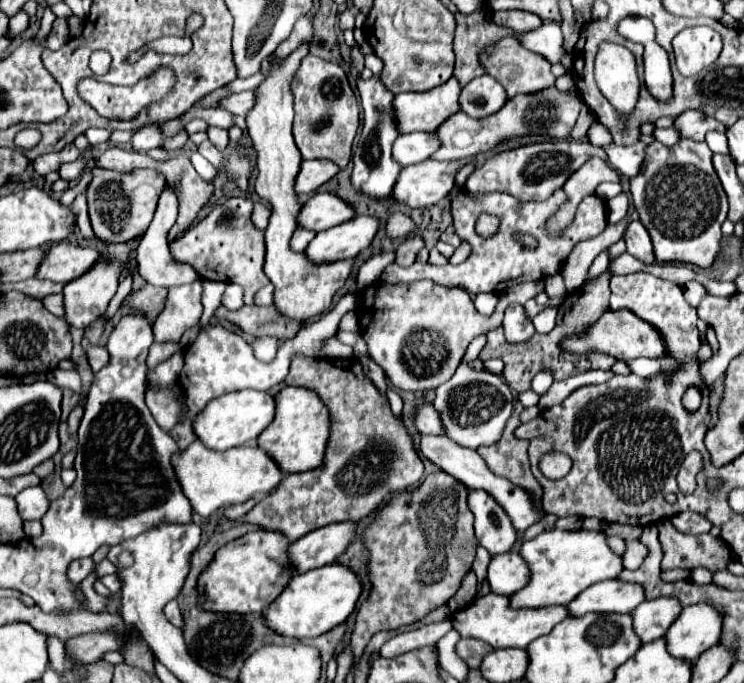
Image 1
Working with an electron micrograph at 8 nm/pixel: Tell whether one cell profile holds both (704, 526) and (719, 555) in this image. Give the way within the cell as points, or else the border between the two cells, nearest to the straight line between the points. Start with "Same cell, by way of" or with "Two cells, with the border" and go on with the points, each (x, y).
Two cells, with the border (669, 519), (671, 521), (671, 524), (677, 530), (679, 530), (679, 532), (690, 534), (693, 536), (709, 533)

